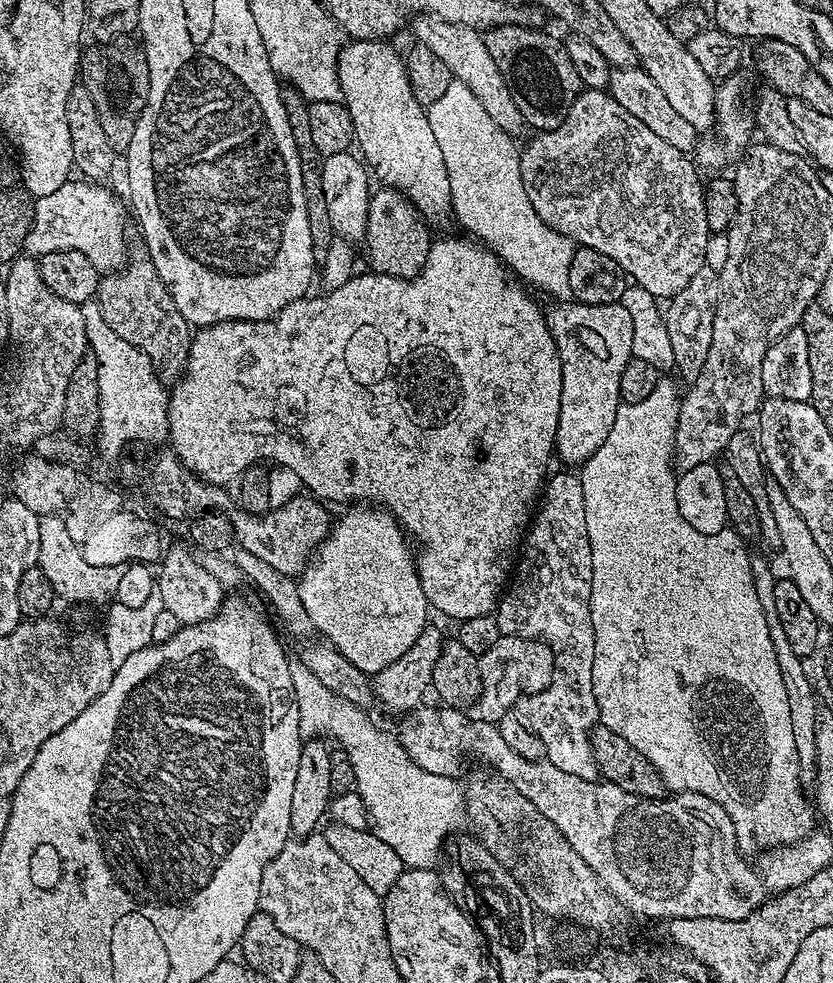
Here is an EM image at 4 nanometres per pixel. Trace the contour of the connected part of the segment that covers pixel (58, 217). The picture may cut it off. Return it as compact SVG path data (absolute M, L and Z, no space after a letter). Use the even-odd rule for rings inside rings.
M70 178L58 186L54 194L39 197L32 225L26 234L24 252L39 258L51 252L78 250L94 262L101 274L119 272L125 267L124 255L128 252L128 240L124 237L124 208L119 198L104 187L108 186L83 178Z

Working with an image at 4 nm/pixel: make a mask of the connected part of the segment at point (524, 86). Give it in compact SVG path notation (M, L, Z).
M523 23L503 24L497 28L491 28L483 33L486 42L486 50L492 52L494 62L498 70L502 72L518 110L522 114L525 125L536 132L554 130L564 121L564 115L570 110L570 106L580 97L582 85L574 65L570 62L570 55L564 45L564 40L559 36L547 36L544 32L535 32L532 28L523 28Z

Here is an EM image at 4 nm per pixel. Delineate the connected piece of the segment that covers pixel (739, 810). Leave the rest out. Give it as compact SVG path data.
M662 382L658 386L654 386L654 394L642 398L642 402L630 402L629 404L621 402L616 411L614 426L610 426L610 434L606 434L606 442L602 442L602 446L598 446L598 450L594 450L594 454L590 454L590 458L579 465L578 468L578 475L582 482L582 498L586 502L586 534L590 538L590 554L592 555L592 589L590 590L590 618L594 622L594 670L592 671L592 677L594 678L594 698L600 711L599 723L605 728L614 730L614 734L622 734L622 738L626 738L626 742L630 742L630 746L634 746L634 750L638 750L638 754L642 754L642 758L646 758L646 762L650 762L650 766L654 766L658 770L664 787L669 793L697 792L714 802L718 802L722 806L722 810L726 810L726 814L730 814L730 822L736 824L736 841L741 852L751 854L751 852L758 851L759 848L776 850L781 846L791 846L800 840L807 840L812 835L814 831L814 825L812 825L814 808L809 797L807 800L800 793L802 781L800 779L800 763L796 757L796 747L794 746L794 729L790 727L790 702L786 702L786 685L782 683L782 670L776 668L778 654L774 654L774 642L770 642L770 626L766 626L766 614L762 610L762 602L758 602L758 590L754 590L752 556L747 548L749 545L731 526L726 526L718 534L702 534L698 530L694 530L694 526L690 526L690 522L686 522L686 518L682 518L682 514L678 510L678 502L676 501L678 476L674 471L674 453L676 450L676 423L680 414L681 399L681 393L679 391L676 393L674 385Z

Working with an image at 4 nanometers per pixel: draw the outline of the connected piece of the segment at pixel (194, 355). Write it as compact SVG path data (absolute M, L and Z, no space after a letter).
M467 235L464 236L444 236L441 240L440 237L433 239L432 249L426 258L426 266L413 280L399 280L396 276L382 276L368 270L365 271L365 276L353 274L346 282L346 286L338 286L325 291L323 293L325 296L309 294L302 300L290 302L290 306L286 306L277 316L271 316L268 320L227 320L226 322L218 322L199 329L192 337L192 345L190 346L188 361L184 367L184 375L171 385L168 398L168 435L170 445L172 444L170 446L171 451L175 453L181 463L193 471L194 474L204 479L206 483L228 486L231 480L233 483L246 469L259 465L261 462L268 462L264 460L273 460L276 464L285 464L308 487L305 489L321 502L333 500L336 504L344 504L343 506L352 506L357 502L367 502L372 506L382 506L398 521L405 533L418 545L414 552L416 569L420 575L422 590L426 594L429 605L435 611L437 608L442 615L449 616L453 622L459 622L466 618L490 616L495 613L498 601L509 583L510 573L513 571L514 561L518 556L518 549L521 547L530 527L530 521L537 511L538 501L541 499L542 489L550 472L548 463L554 460L558 414L562 406L562 362L560 361L560 355L556 349L552 332L548 329L548 318L545 309L543 307L540 309L532 301L531 294L523 288L525 285L513 275L508 265L491 248L477 242L475 239L469 238Z

